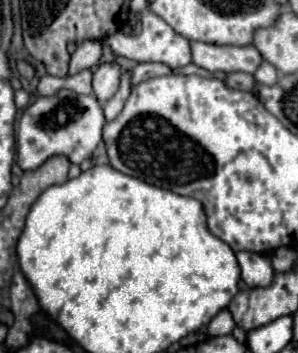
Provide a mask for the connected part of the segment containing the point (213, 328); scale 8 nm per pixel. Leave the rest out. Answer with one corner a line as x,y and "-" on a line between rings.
222,309
208,325
208,335
210,337
218,337
218,335
228,335
234,329
234,319
232,313
228,309

